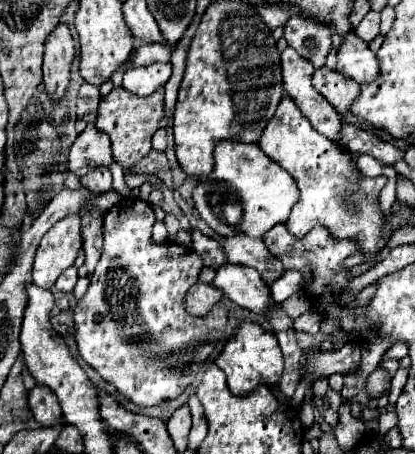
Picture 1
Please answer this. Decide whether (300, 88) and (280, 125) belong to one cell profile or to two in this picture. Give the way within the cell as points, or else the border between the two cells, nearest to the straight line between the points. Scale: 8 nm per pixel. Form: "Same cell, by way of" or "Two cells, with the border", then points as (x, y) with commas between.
Two cells, with the border (285, 94), (291, 97), (294, 103), (297, 103), (298, 109), (308, 119), (310, 125), (321, 134)

